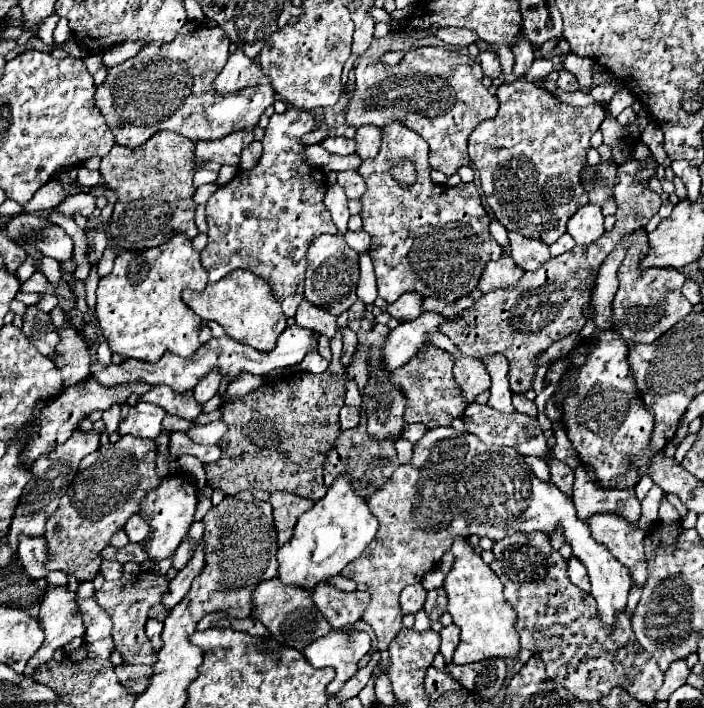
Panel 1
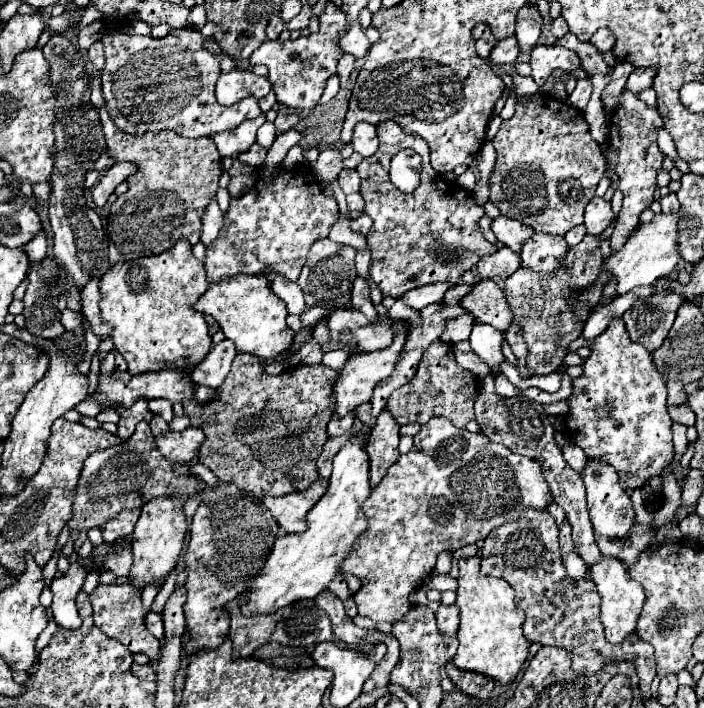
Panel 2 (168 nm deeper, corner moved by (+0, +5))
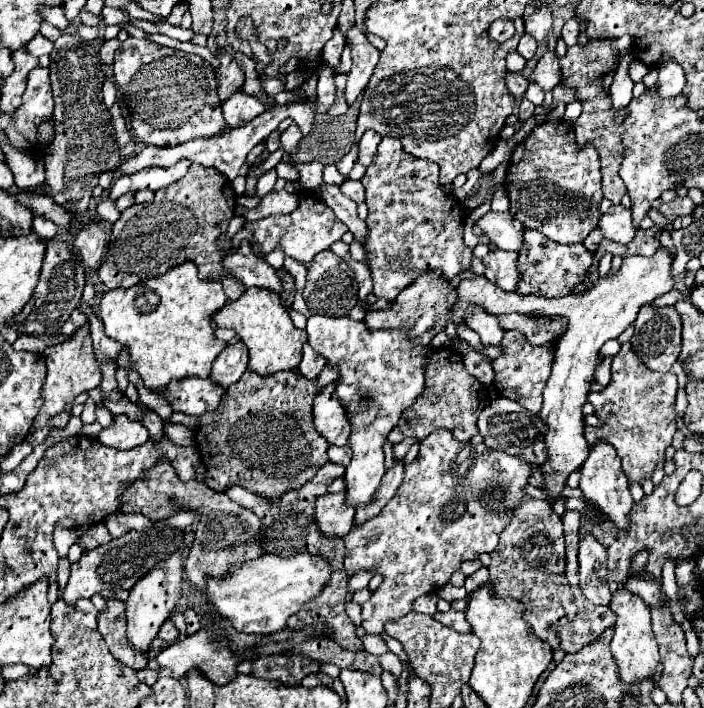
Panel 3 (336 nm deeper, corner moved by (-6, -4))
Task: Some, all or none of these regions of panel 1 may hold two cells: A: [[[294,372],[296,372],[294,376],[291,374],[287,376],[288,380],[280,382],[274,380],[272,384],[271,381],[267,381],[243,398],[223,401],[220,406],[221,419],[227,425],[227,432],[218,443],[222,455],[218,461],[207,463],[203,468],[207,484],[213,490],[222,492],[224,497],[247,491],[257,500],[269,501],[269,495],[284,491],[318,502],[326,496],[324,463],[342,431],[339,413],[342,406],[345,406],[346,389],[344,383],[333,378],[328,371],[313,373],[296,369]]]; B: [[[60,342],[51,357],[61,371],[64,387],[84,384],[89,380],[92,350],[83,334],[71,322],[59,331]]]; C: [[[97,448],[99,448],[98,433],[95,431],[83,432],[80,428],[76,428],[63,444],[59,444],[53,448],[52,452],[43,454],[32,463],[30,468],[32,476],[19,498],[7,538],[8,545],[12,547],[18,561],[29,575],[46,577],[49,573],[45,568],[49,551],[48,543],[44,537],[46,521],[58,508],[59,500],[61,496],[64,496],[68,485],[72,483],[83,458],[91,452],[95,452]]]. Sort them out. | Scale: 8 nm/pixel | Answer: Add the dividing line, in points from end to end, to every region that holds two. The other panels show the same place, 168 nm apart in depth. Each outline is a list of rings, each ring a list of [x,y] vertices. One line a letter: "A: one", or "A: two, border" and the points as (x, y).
A: one
B: one
C: two, border (43, 536), (20, 534), (17, 537), (15, 553)

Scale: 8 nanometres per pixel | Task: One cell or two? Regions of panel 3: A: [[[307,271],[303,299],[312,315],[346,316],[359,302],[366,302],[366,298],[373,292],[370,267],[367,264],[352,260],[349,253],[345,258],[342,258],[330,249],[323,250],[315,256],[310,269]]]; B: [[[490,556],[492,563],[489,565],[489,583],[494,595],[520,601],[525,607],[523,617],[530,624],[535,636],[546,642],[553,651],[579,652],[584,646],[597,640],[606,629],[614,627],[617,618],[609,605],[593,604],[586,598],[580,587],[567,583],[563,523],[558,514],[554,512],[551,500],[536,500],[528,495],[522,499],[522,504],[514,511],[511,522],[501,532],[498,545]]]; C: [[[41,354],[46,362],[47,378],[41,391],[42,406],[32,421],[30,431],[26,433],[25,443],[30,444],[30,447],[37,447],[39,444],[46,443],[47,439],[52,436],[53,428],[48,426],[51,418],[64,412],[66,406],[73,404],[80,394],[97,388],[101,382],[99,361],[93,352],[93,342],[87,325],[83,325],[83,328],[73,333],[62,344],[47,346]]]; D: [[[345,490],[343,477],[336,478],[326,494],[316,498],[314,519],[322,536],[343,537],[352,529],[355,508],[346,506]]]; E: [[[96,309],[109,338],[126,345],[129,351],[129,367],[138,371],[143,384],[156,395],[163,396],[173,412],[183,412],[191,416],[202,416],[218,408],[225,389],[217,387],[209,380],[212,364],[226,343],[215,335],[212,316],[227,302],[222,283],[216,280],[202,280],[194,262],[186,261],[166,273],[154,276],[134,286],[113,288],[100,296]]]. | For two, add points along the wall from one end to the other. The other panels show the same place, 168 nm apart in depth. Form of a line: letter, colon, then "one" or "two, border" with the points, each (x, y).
A: two, border (345, 258), (345, 261), (353, 271), (357, 283), (357, 298), (359, 301)
B: one
C: one
D: one
E: two, border (208, 378), (191, 375), (182, 379), (172, 379), (163, 388), (155, 391)

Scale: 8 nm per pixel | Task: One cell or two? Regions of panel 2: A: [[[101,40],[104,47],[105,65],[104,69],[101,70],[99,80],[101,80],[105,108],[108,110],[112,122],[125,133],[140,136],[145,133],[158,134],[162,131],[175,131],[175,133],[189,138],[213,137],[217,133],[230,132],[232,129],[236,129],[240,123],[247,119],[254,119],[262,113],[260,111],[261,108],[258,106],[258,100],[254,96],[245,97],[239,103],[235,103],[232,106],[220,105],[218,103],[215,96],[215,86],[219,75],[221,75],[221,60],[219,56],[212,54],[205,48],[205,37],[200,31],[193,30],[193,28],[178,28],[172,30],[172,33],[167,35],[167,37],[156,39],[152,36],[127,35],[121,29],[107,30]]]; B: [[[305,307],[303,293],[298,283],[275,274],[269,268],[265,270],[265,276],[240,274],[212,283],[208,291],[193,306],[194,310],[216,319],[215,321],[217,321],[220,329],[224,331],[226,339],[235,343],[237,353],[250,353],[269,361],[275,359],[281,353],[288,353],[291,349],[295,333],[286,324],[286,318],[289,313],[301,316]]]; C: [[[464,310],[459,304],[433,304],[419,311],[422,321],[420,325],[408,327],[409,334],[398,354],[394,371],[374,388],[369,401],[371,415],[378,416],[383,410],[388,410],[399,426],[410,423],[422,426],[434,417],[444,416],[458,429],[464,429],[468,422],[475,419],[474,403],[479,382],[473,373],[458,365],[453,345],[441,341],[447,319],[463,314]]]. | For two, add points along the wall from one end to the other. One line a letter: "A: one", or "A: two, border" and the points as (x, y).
A: one
B: two, border (264, 276), (268, 279), (271, 291), (285, 305), (288, 313)
C: two, border (440, 338), (436, 338), (423, 351), (413, 376), (389, 395), (384, 409)

